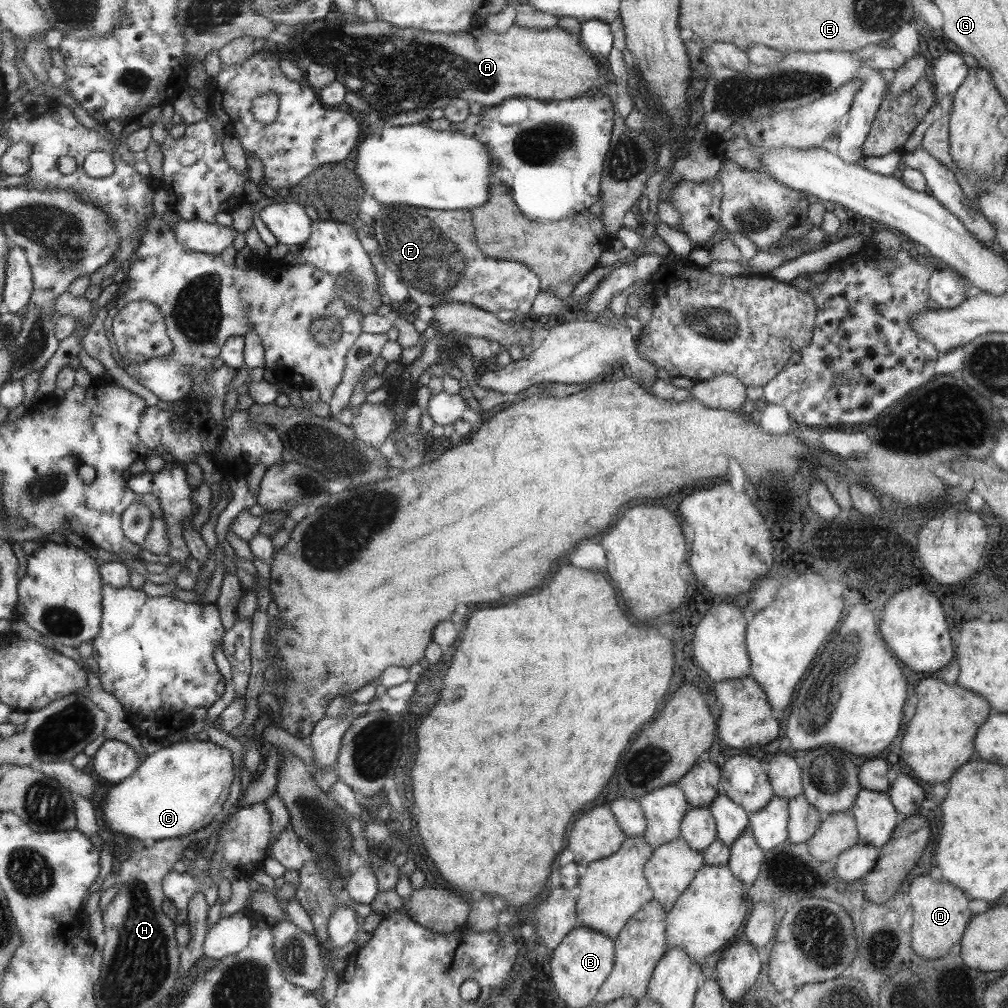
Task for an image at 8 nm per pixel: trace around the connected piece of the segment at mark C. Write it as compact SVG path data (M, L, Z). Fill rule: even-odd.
M181 740L147 755L133 776L109 790L101 806L103 822L109 830L147 844L179 839L213 820L213 814L217 814L225 802L231 780L233 760L229 750L210 741Z

